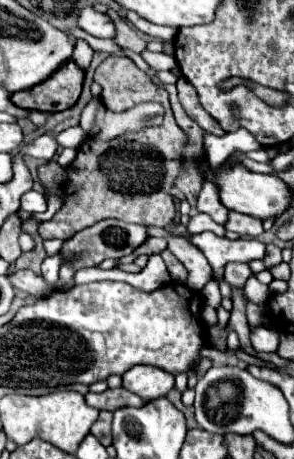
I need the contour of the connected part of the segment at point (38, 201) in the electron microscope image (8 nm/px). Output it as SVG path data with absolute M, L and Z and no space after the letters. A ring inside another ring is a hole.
M28 191L26 195L22 195L22 211L30 211L30 213L36 213L36 211L46 211L46 195L40 193L40 191Z

